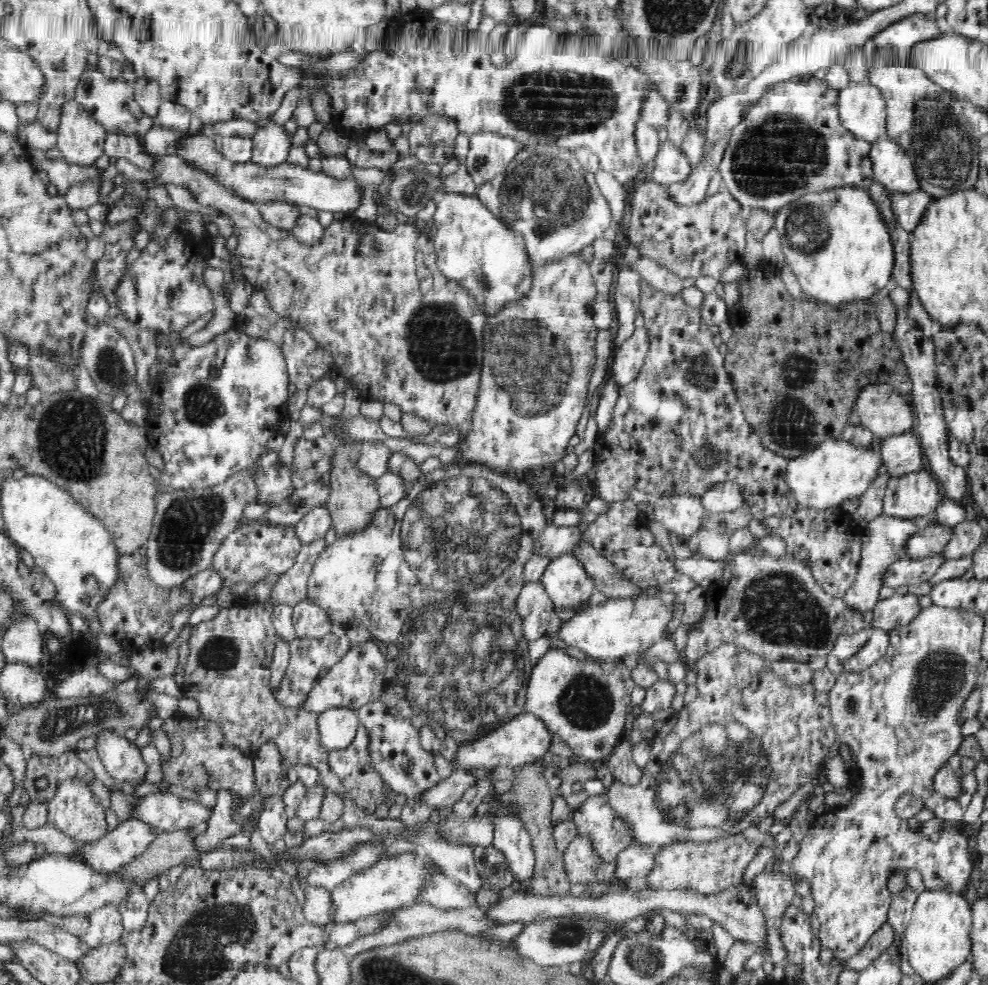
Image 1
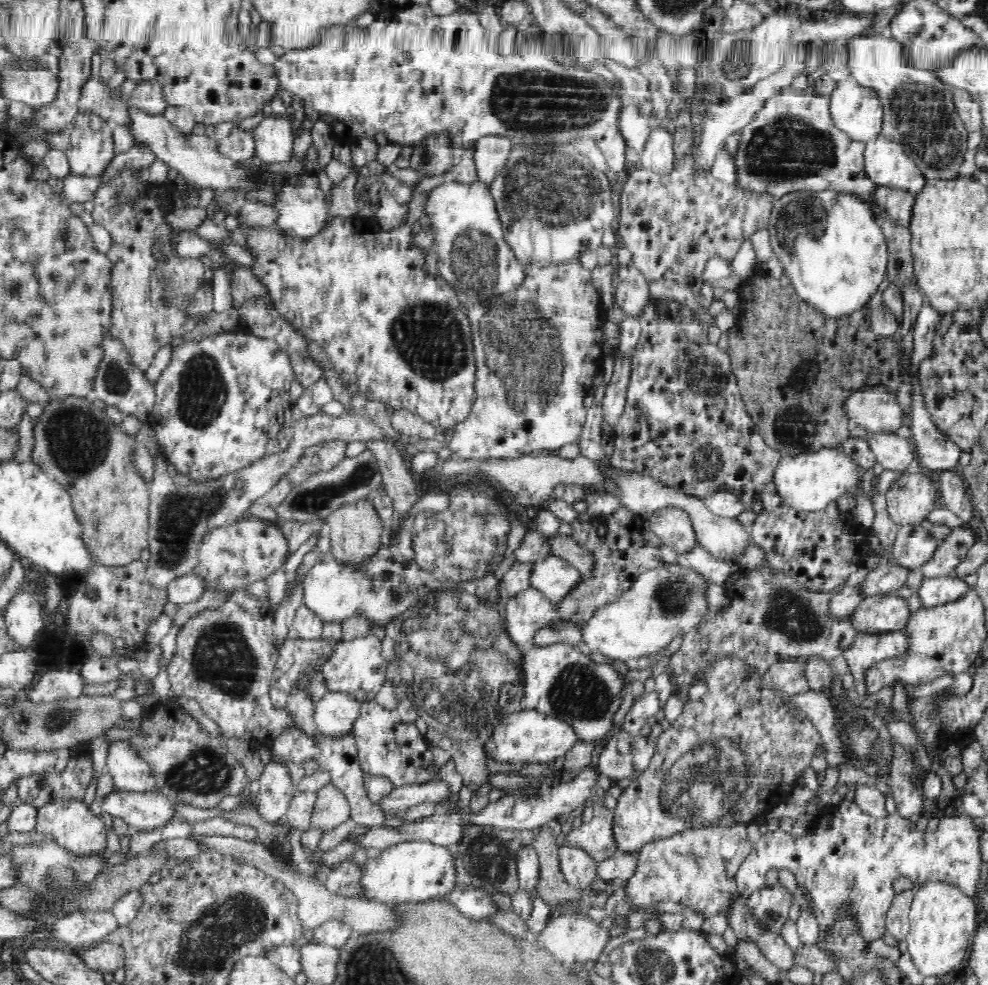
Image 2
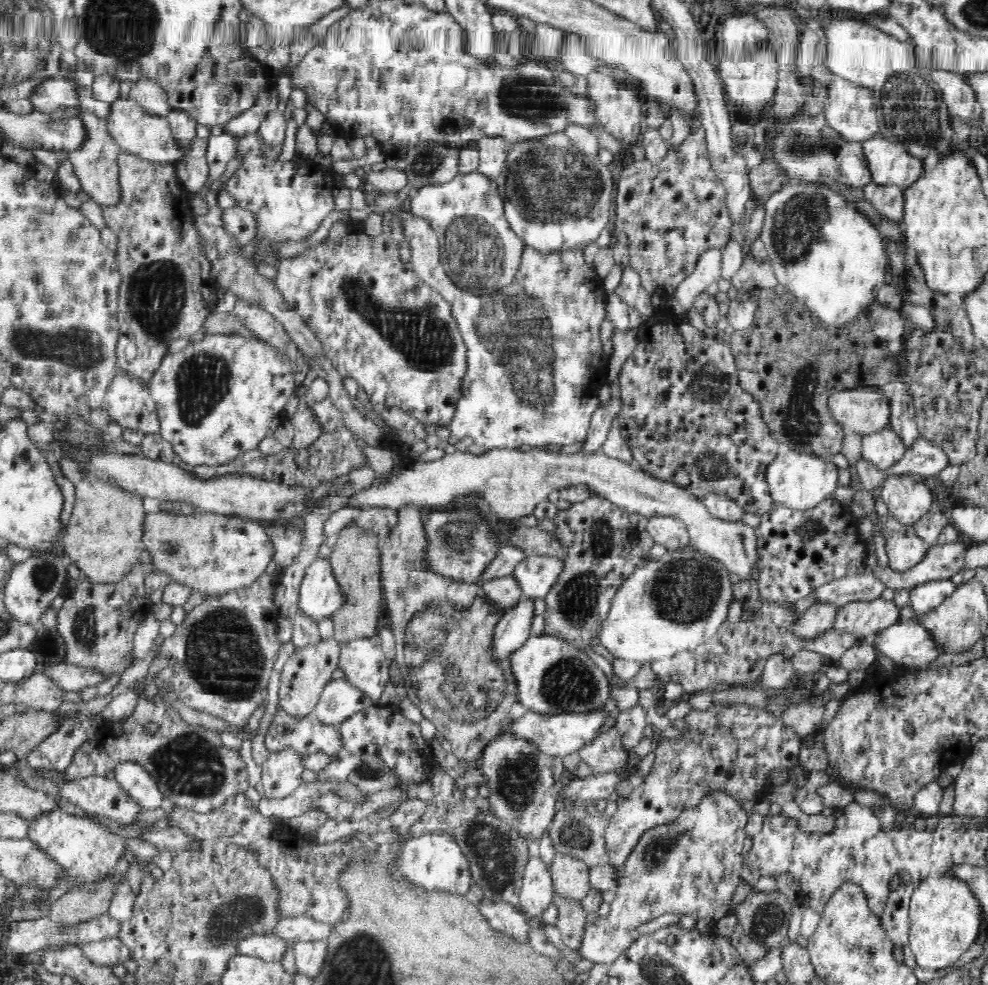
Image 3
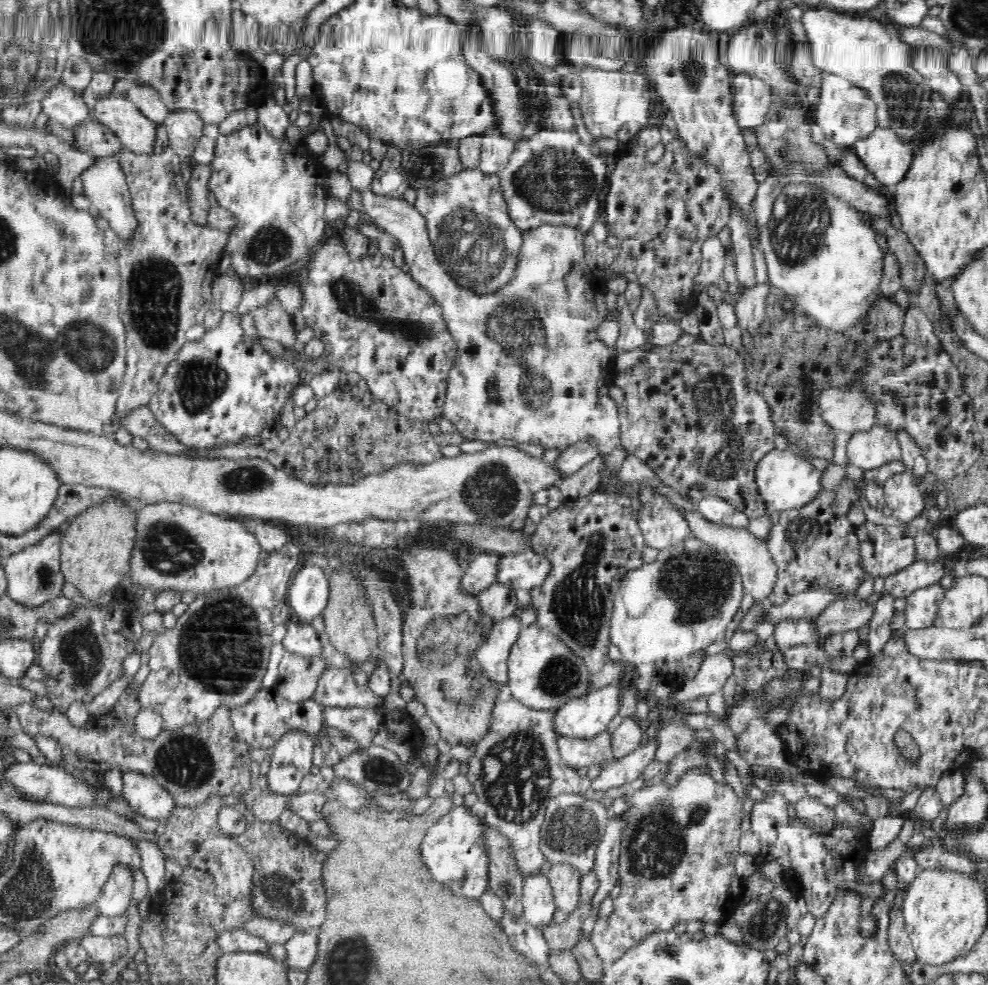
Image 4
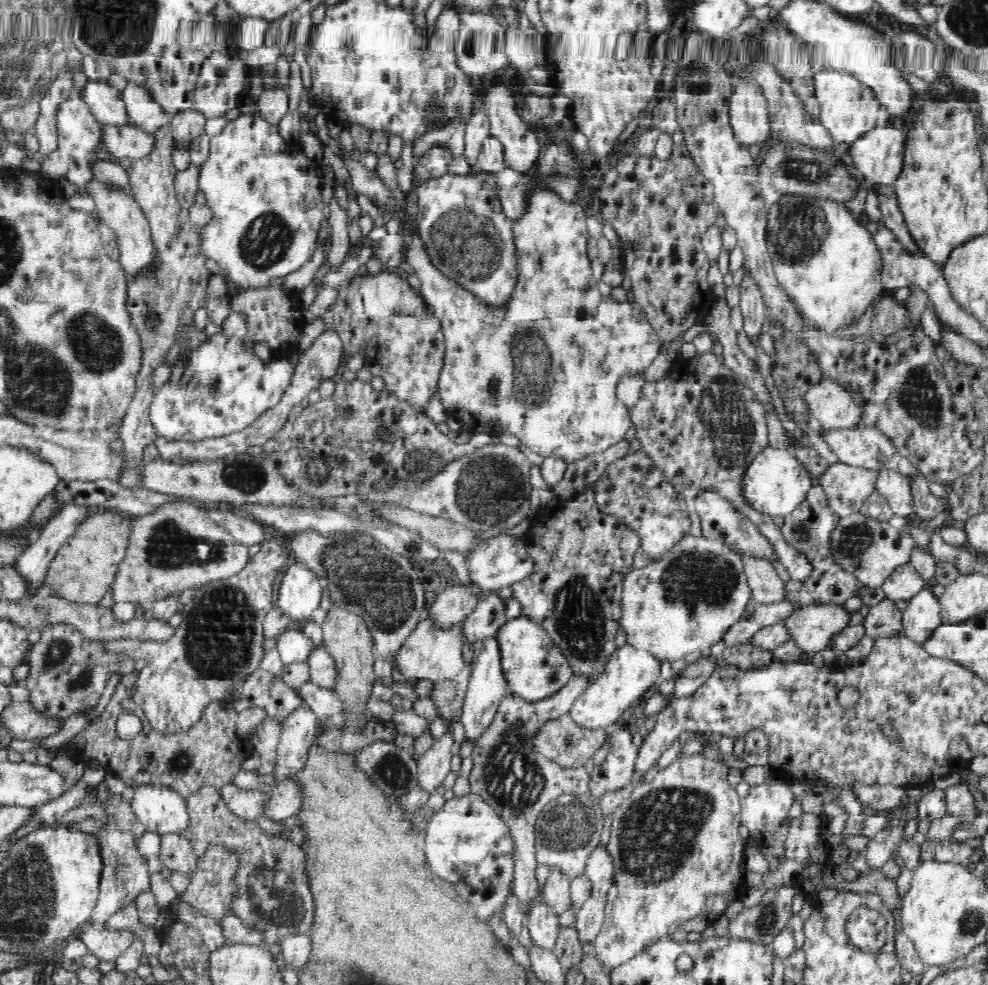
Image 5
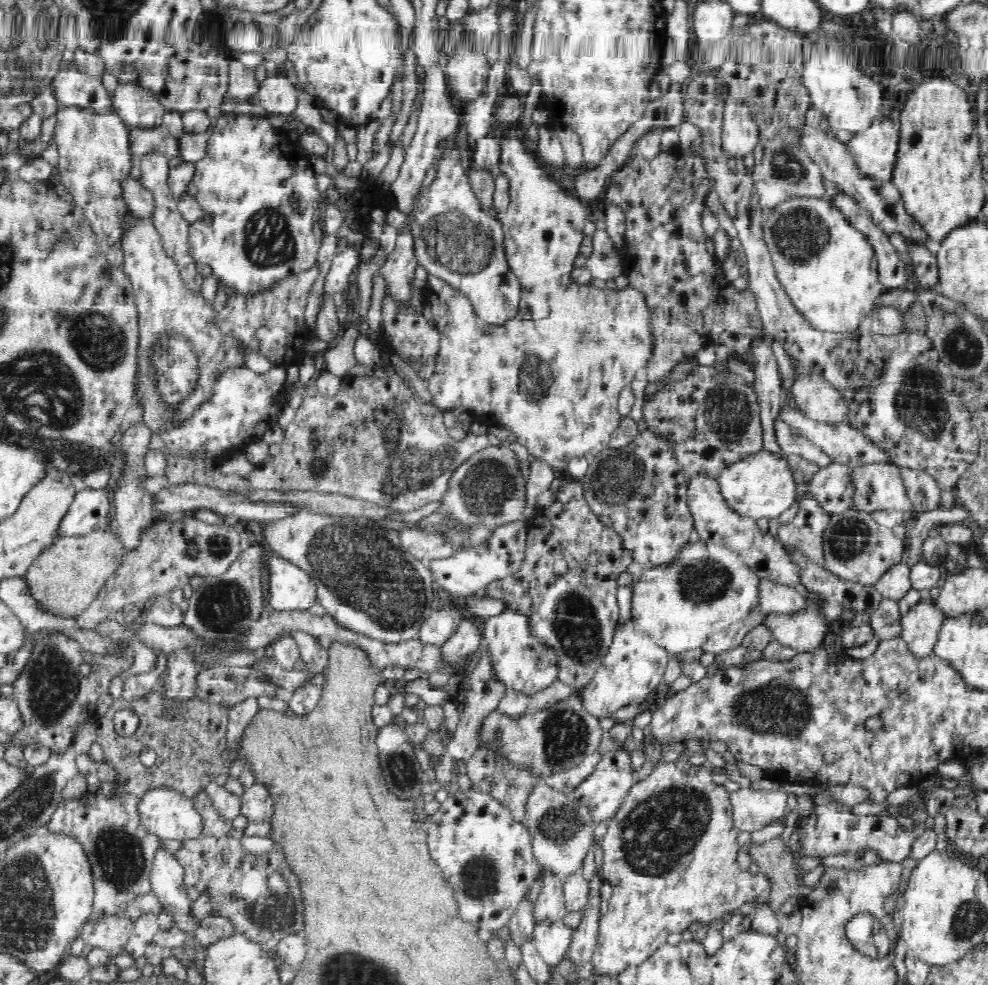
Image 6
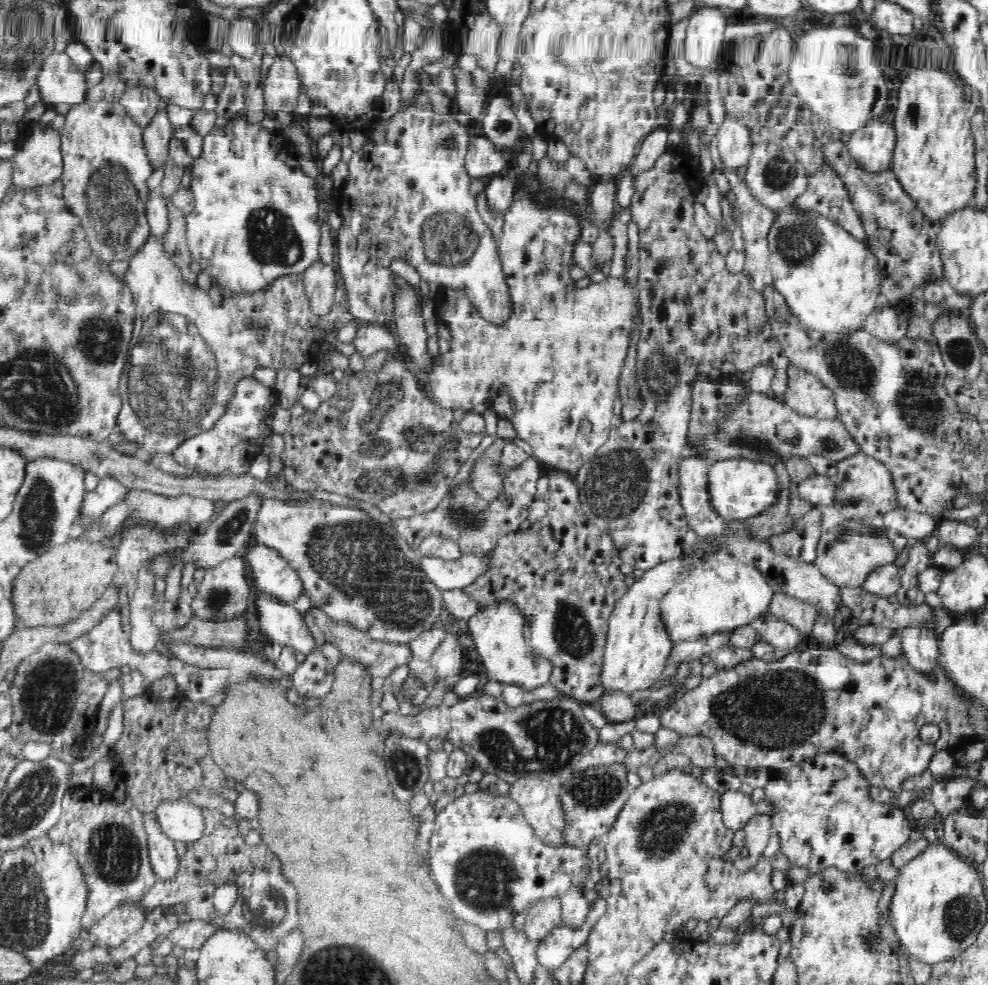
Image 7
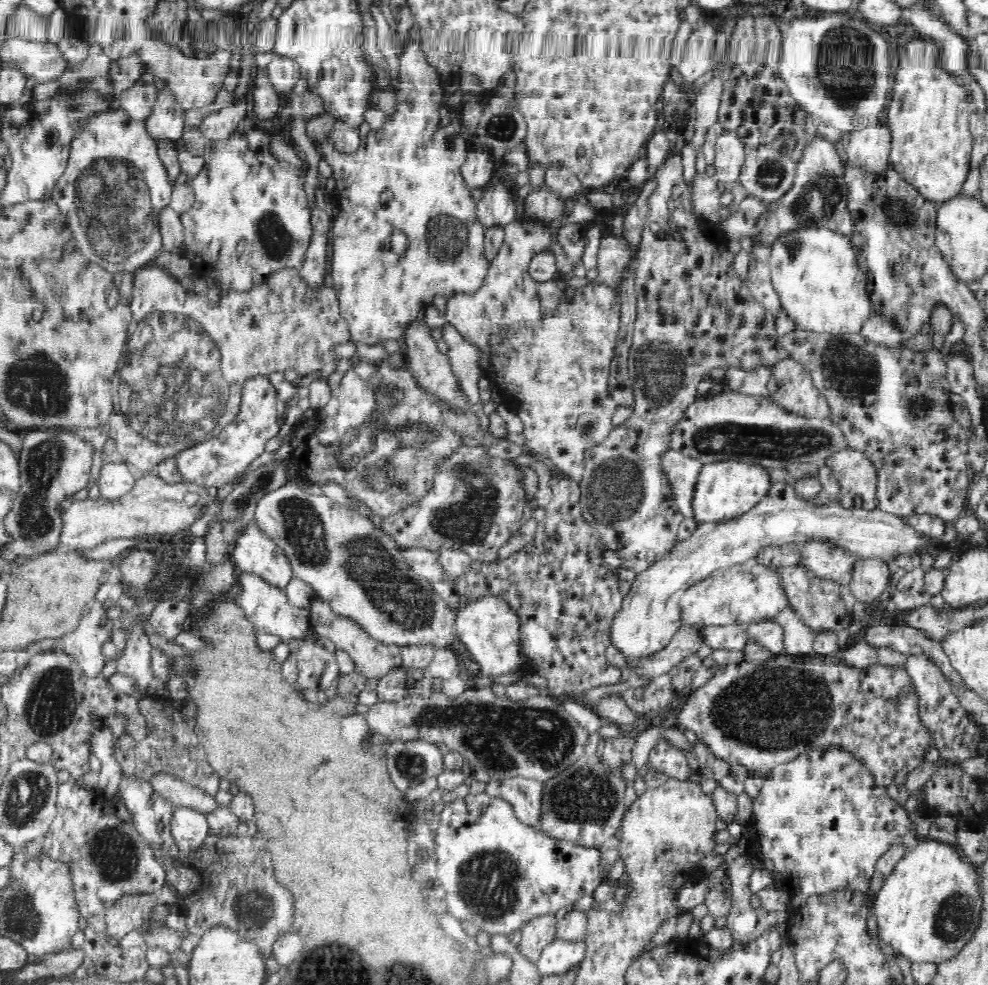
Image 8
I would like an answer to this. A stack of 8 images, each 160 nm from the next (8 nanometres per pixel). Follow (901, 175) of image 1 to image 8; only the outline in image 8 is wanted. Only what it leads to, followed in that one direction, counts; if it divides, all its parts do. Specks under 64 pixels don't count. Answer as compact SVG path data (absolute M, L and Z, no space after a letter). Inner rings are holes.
M866 126L850 131L847 162L857 169L874 174L886 170L891 149L891 132L886 126Z

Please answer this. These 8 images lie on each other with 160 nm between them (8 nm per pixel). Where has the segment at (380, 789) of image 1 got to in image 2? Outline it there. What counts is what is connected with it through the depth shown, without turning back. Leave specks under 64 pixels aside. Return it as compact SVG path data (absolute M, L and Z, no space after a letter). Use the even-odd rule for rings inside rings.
M294 724L284 725L275 738L271 740L270 747L271 754L280 760L304 763L306 760L314 758L321 768L330 771L332 773L332 784L336 785L346 795L351 808L350 816L356 824L366 827L384 824L385 813L376 802L367 796L364 788L363 776L365 773L360 768L356 743L351 733L344 733L342 736L328 736L316 730L308 735Z

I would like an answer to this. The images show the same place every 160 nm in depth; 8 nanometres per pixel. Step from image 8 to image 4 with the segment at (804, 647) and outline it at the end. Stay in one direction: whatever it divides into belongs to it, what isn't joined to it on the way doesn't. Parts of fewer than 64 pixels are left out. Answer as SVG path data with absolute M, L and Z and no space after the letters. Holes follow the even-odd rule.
M696 508L692 511L680 509L684 514L690 529L692 529L692 537L698 540L704 540L705 544L710 544L713 548L724 552L729 560L732 561L740 569L743 587L747 592L752 594L755 602L764 602L774 590L776 586L776 578L778 569L773 561L767 542L756 538L746 528L732 528L728 526L716 526L707 520L704 520L697 513Z

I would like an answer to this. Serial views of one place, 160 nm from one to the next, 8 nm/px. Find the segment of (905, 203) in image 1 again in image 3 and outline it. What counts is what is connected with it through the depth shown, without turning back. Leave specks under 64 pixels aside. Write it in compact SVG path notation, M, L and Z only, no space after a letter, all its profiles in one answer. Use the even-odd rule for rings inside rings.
M874 180L863 186L862 198L870 202L880 215L901 224L903 220L903 189L894 185L879 185Z

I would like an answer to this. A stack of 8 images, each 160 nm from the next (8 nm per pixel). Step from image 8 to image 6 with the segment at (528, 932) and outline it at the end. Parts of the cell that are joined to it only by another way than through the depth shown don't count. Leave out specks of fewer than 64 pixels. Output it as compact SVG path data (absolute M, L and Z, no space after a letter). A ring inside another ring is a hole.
M548 876L548 880L544 880L542 892L538 894L538 898L532 905L534 922L548 921L553 923L556 920L563 920L564 914L567 914L564 905L562 882L556 876Z

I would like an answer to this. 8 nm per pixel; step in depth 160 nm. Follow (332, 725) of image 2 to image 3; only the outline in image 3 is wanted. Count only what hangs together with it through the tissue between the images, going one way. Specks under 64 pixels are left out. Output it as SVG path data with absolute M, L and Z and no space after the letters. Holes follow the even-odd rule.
M336 676L327 683L313 708L318 719L326 724L338 726L346 717L374 704L374 700L352 685L344 676Z

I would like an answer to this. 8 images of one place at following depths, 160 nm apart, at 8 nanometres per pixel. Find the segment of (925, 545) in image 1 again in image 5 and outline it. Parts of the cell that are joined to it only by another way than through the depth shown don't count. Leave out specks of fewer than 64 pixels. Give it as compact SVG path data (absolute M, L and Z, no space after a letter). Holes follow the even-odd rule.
M863 510L839 517L831 532L830 555L833 562L849 572L859 585L879 589L890 573L897 567L909 562L916 548L909 534L894 528L886 521L871 518Z

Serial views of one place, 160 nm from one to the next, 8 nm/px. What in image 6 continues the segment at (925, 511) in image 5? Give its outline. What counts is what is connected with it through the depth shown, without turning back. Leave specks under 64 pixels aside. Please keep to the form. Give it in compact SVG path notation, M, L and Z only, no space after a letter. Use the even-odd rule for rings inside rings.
M944 506L942 510L934 510L934 512L920 512L914 520L913 527L908 534L906 546L910 545L910 550L914 556L908 556L908 561L904 564L908 568L912 568L918 562L925 562L923 555L923 544L929 538L928 531L931 528L938 528L950 523L968 523L970 513L962 506L956 508L947 508Z

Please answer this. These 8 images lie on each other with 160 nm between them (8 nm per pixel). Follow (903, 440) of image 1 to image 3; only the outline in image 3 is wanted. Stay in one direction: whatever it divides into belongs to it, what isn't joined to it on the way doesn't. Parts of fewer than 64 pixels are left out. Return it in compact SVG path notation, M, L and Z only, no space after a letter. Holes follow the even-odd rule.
M890 426L863 438L861 458L880 470L894 466L906 452L902 440Z

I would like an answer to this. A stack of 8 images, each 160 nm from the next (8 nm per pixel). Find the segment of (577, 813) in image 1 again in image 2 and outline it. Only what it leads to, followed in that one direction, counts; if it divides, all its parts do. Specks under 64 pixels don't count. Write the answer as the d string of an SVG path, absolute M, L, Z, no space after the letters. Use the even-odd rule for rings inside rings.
M594 806L594 818L579 827L571 827L564 844L582 849L595 863L610 858L617 846L612 840L612 811L604 806ZM608 824L608 830L606 830Z

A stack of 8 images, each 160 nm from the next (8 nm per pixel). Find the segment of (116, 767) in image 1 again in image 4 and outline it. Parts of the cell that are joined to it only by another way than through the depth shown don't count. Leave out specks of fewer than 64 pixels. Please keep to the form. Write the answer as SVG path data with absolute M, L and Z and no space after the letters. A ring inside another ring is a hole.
M124 772L122 780L123 799L134 812L160 823L172 818L176 799L157 780L135 772Z

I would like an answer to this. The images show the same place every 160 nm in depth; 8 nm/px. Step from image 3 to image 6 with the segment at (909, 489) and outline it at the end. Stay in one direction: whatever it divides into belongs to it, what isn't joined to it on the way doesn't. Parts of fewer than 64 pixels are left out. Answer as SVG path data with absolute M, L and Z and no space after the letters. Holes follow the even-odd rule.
M868 463L850 467L850 510L873 514L878 510L910 515L912 503L905 490L901 470L891 463Z

